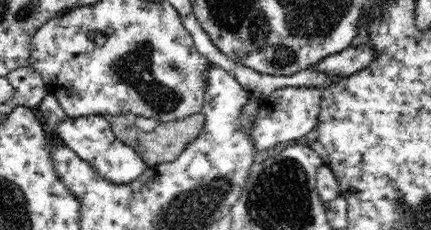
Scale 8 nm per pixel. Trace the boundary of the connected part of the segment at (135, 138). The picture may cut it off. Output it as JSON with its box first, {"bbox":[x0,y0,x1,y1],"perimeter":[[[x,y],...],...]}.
{"bbox":[104,112,206,167],"perimeter":[[[200,112],[176,121],[159,122],[152,131],[144,132],[136,126],[132,118],[127,114],[106,114],[104,116],[110,122],[110,128],[114,136],[134,147],[134,150],[138,151],[138,154],[142,155],[142,158],[145,159],[146,164],[152,167],[175,160],[184,151],[184,147],[189,146],[190,143],[193,143],[202,134],[206,124],[206,115]]]}

